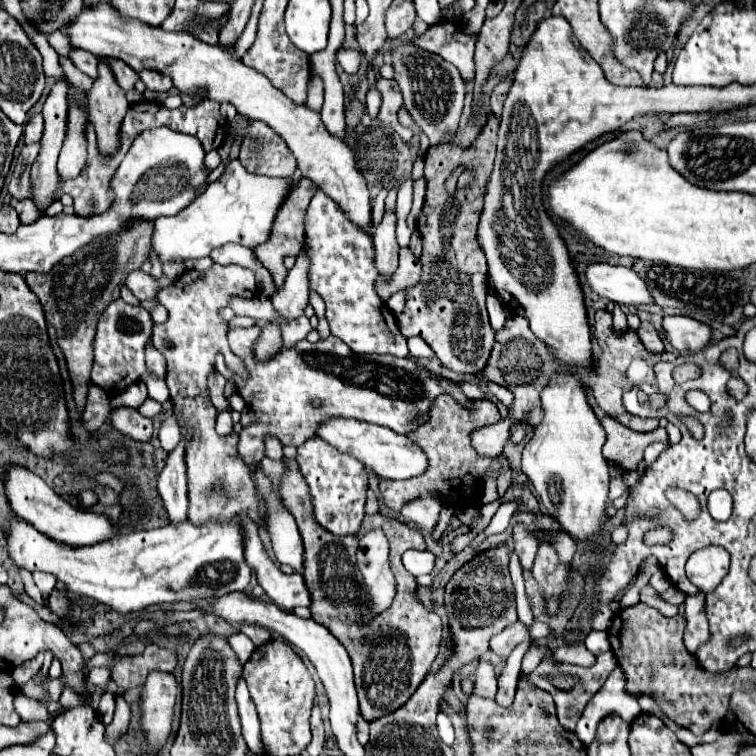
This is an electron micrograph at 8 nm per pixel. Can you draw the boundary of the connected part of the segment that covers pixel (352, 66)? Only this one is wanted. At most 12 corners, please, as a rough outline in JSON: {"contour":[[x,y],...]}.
{"contour":[[358,50],[336,52],[340,66],[348,74],[356,74],[360,66]]}

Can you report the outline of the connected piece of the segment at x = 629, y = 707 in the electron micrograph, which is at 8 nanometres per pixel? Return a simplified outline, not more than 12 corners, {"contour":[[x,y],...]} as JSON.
{"contour":[[616,668],[586,704],[576,736],[588,746],[602,718],[632,723],[642,712]]}

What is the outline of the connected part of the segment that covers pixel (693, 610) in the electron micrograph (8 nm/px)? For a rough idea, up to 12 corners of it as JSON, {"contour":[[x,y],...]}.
{"contour":[[704,594],[686,596],[684,644],[696,652],[710,640]]}

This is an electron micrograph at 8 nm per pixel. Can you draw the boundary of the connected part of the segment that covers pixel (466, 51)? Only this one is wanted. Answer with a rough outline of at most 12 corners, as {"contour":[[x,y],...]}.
{"contour":[[462,22],[430,26],[408,44],[440,54],[466,82],[476,76],[478,34]]}

